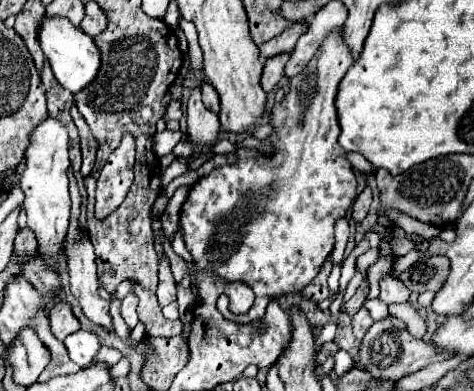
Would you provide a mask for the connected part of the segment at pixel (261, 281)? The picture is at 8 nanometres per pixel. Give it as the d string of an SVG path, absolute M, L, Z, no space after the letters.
M342 29L332 31L314 55L314 59L308 63L308 67L296 77L292 77L290 93L286 95L286 99L274 105L274 135L270 137L270 141L276 149L272 157L264 155L260 159L236 161L232 165L212 171L208 177L202 177L192 185L186 203L180 209L184 241L198 269L212 269L228 281L240 279L248 283L256 293L254 305L244 315L234 315L230 312L229 298L217 299L216 308L226 319L238 324L247 324L248 321L262 317L270 297L278 297L278 293L298 291L306 287L318 275L318 269L330 255L328 245L332 245L334 249L334 223L336 219L346 215L348 207L356 197L356 177L352 165L344 157L346 151L338 145L340 125L336 111L338 85L346 71L352 67L352 63L354 59L348 47L342 43Z

